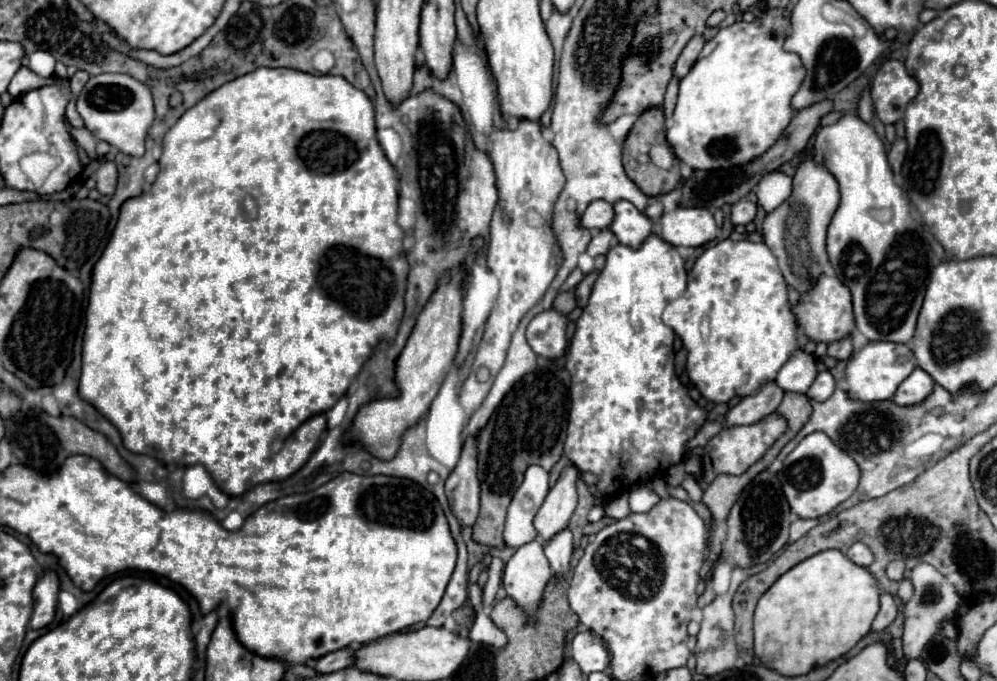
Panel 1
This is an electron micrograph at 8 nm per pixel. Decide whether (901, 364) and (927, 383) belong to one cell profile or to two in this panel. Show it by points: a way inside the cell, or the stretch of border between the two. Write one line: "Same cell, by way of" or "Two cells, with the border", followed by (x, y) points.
Two cells, with the border (892, 400), (896, 389), (903, 383), (903, 380), (906, 380), (907, 376), (910, 376), (911, 372), (918, 367)

